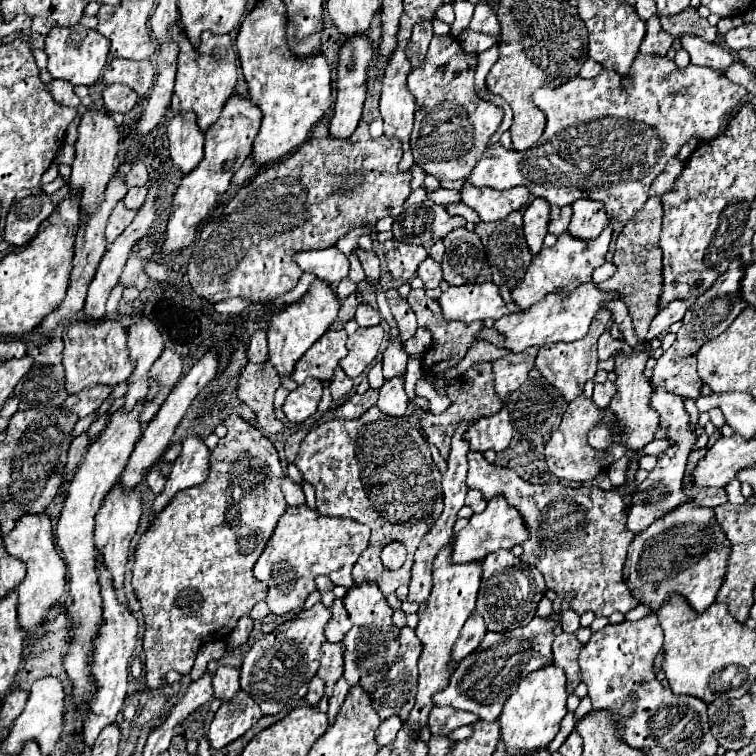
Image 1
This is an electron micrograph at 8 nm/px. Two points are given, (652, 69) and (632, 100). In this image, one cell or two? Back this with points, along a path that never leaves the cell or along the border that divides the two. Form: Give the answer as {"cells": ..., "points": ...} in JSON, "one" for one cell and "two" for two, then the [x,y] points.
{"cells":"one","points":[[640,84]]}

